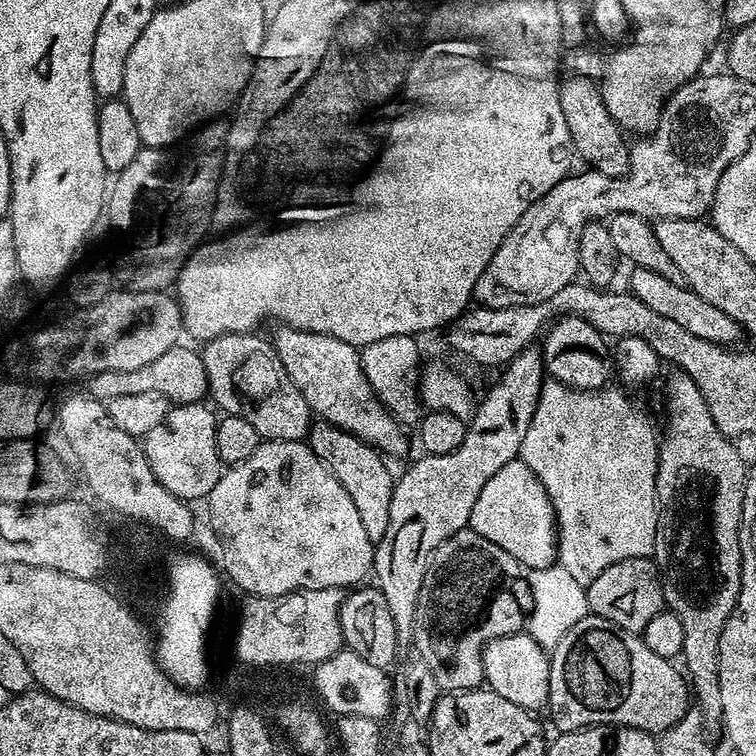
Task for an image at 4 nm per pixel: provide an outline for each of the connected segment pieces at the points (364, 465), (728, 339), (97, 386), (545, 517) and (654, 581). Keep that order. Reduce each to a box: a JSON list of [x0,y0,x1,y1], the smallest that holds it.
[[306,422,394,541],[626,267,742,346],[87,346,208,405],[468,458,557,570],[586,556,666,633]]

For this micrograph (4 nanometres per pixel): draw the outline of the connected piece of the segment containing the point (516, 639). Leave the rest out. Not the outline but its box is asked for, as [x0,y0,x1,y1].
[482,630,551,710]

